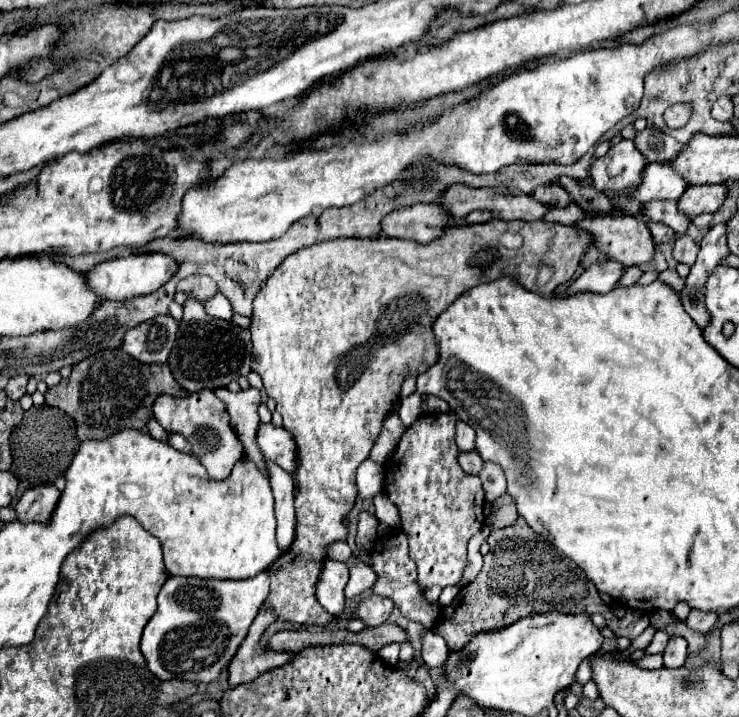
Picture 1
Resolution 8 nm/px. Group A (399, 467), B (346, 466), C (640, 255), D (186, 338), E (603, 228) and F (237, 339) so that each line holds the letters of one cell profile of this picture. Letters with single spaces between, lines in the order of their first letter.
A
B
C E
D F

